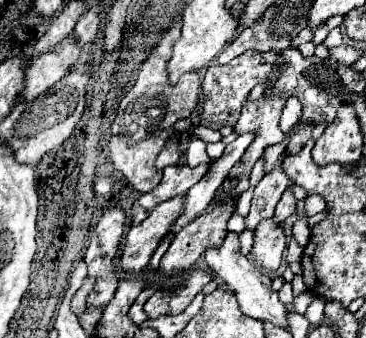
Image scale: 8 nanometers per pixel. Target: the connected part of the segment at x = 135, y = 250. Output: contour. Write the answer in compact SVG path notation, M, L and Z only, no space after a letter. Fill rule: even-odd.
M182 197L162 201L140 225L130 227L124 243L124 253L120 257L120 267L124 273L134 275L146 267L150 253L154 253L154 245L158 245L158 241L166 235L170 221L178 217L178 209L182 209Z

